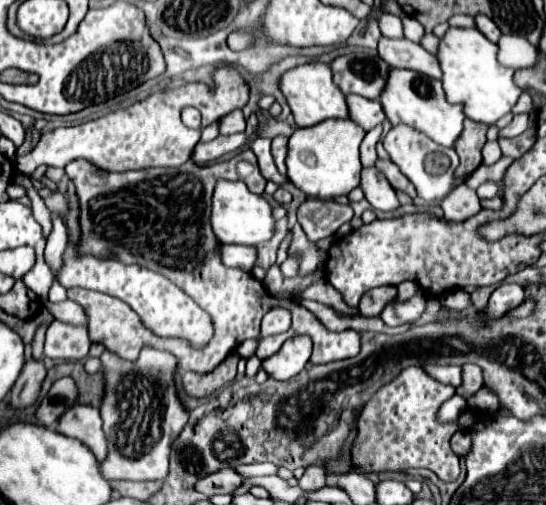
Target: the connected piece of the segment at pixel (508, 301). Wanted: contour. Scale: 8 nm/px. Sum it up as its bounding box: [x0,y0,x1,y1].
[487,283,523,317]

